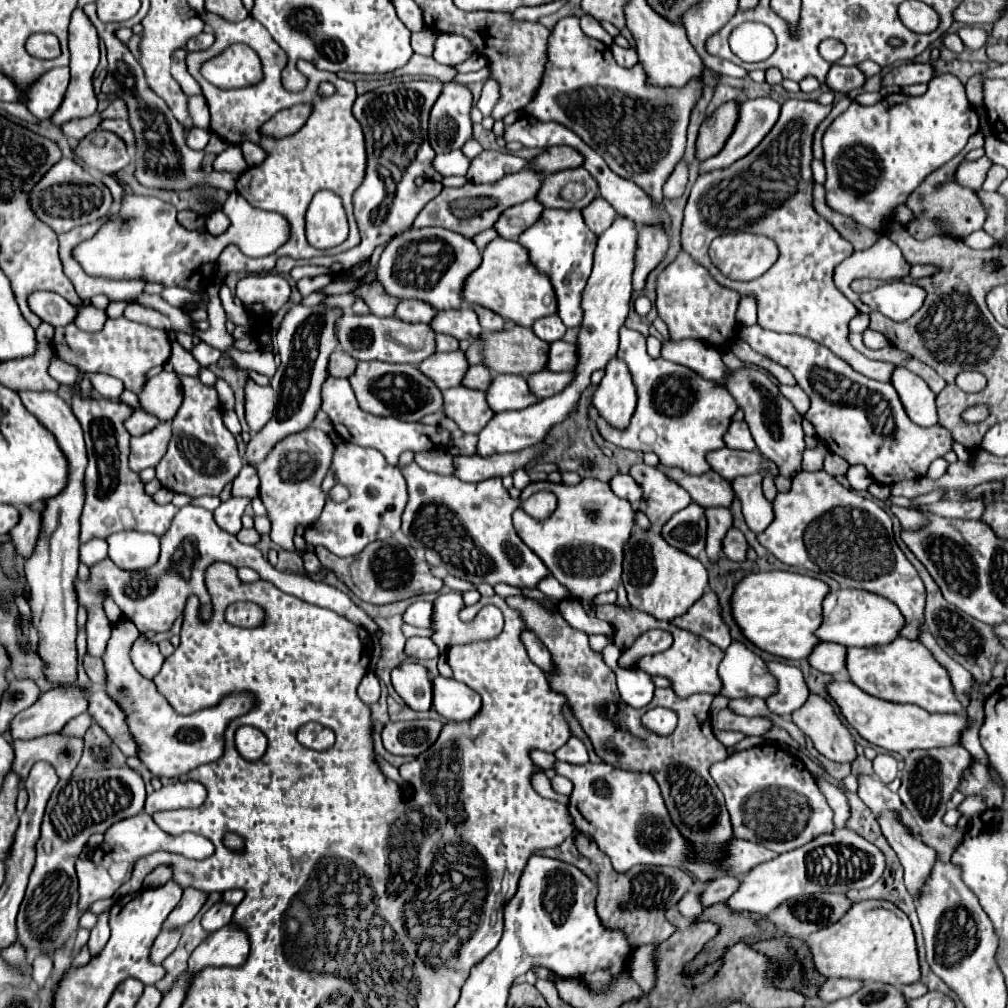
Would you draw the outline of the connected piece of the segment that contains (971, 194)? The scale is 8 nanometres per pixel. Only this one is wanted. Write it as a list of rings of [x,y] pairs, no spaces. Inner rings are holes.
[[[975,133],[969,143],[965,145],[965,149],[953,157],[949,163],[945,163],[941,169],[933,171],[923,183],[921,187],[917,187],[909,201],[907,201],[907,207],[911,209],[921,209],[921,215],[917,215],[917,221],[915,223],[923,223],[923,229],[925,231],[933,231],[933,235],[947,235],[947,237],[957,237],[957,239],[963,239],[967,237],[969,233],[977,231],[983,227],[985,219],[987,219],[987,209],[983,207],[983,203],[979,203],[979,195],[975,189],[969,189],[969,187],[963,187],[955,181],[955,171],[957,167],[961,165],[961,161],[965,159],[965,155],[971,151],[971,149],[977,149],[977,147],[983,147],[983,135],[981,133]],[[939,219],[943,223],[943,227],[935,225],[933,221]]]

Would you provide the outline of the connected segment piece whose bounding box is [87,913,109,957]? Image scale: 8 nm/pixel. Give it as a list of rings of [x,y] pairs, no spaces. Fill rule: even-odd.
[[[107,913],[99,915],[99,923],[97,923],[97,927],[91,931],[91,937],[89,937],[89,943],[87,943],[91,957],[99,955],[99,951],[103,951],[103,947],[105,947],[107,939],[109,939],[109,925],[107,925],[107,917],[109,917]]]

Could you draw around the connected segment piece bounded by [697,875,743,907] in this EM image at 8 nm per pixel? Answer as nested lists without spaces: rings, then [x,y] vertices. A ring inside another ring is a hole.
[[[731,875],[731,877],[719,877],[711,883],[699,883],[697,885],[701,887],[703,891],[703,905],[709,907],[709,905],[715,905],[715,903],[723,903],[727,901],[737,889],[739,889],[739,879],[743,875]]]

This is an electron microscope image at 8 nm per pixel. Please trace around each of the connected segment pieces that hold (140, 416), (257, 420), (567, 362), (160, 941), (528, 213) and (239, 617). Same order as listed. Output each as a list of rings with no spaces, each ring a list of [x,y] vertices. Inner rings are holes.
[[[133,409],[133,415],[125,421],[125,427],[131,435],[143,435],[157,425],[159,425],[159,419],[155,419],[155,415],[151,415],[143,409]]]
[[[251,377],[245,383],[245,419],[251,433],[257,433],[275,411],[275,393],[271,387],[257,385]]]
[[[567,341],[551,343],[547,369],[551,369],[551,371],[571,371],[571,369],[575,369],[575,363],[579,363],[575,343],[567,343]]]
[[[163,929],[151,947],[151,961],[161,963],[169,953],[175,951],[181,937],[181,929]]]
[[[537,199],[525,201],[521,205],[509,207],[501,217],[499,223],[495,223],[495,231],[503,237],[503,239],[517,239],[527,227],[531,227],[541,211],[543,211],[543,203],[539,203]]]
[[[249,601],[227,607],[227,621],[237,627],[259,627],[265,621],[265,611]]]

